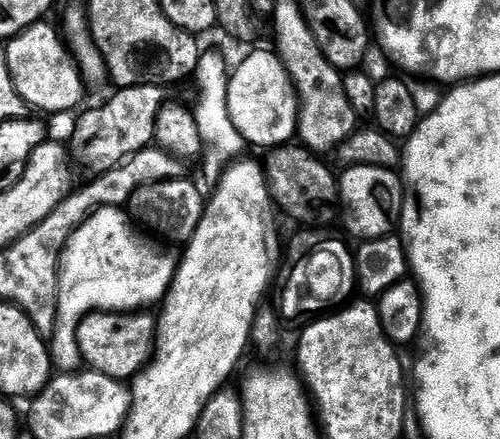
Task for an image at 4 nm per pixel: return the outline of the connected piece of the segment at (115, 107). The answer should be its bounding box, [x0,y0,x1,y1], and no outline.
[71,85,166,174]

